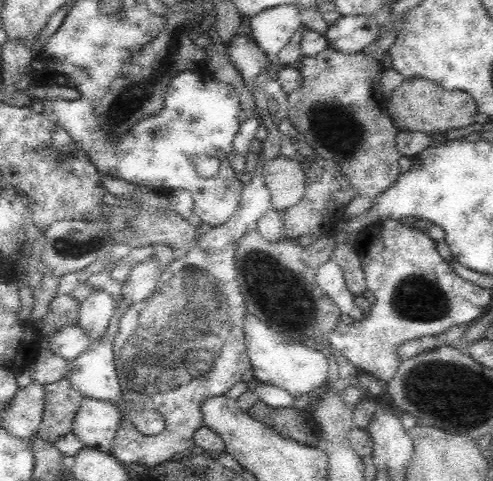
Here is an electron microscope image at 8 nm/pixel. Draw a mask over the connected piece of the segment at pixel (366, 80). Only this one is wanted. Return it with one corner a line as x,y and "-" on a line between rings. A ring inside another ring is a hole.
329,47
316,56
302,56
297,67
302,75
302,84
294,92
287,93
287,116
298,130
299,140
309,144
322,158
333,160
340,166
360,196
375,197
390,188
401,175
398,160
402,154
396,142
399,130
386,112
384,102
387,94
380,88
384,71
380,58
363,52
344,53

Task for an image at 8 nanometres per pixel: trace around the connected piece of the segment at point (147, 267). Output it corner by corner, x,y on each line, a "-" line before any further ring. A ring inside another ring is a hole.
154,258
136,265
123,283
120,301
130,306
147,300
157,287
157,279
163,270

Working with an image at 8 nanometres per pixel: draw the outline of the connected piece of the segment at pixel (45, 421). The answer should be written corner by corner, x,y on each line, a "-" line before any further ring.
66,379
44,385
44,389
43,415
36,435
46,442
54,443
72,431
76,412
85,396
78,393

